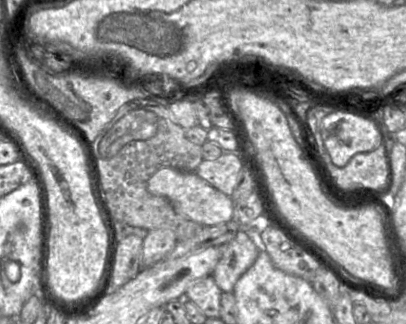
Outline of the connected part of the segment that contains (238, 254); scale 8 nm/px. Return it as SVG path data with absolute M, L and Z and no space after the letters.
M239 230L235 238L225 245L214 247L222 247L222 256L212 276L222 292L232 292L238 279L255 262L259 254L259 249L247 235L246 230Z

